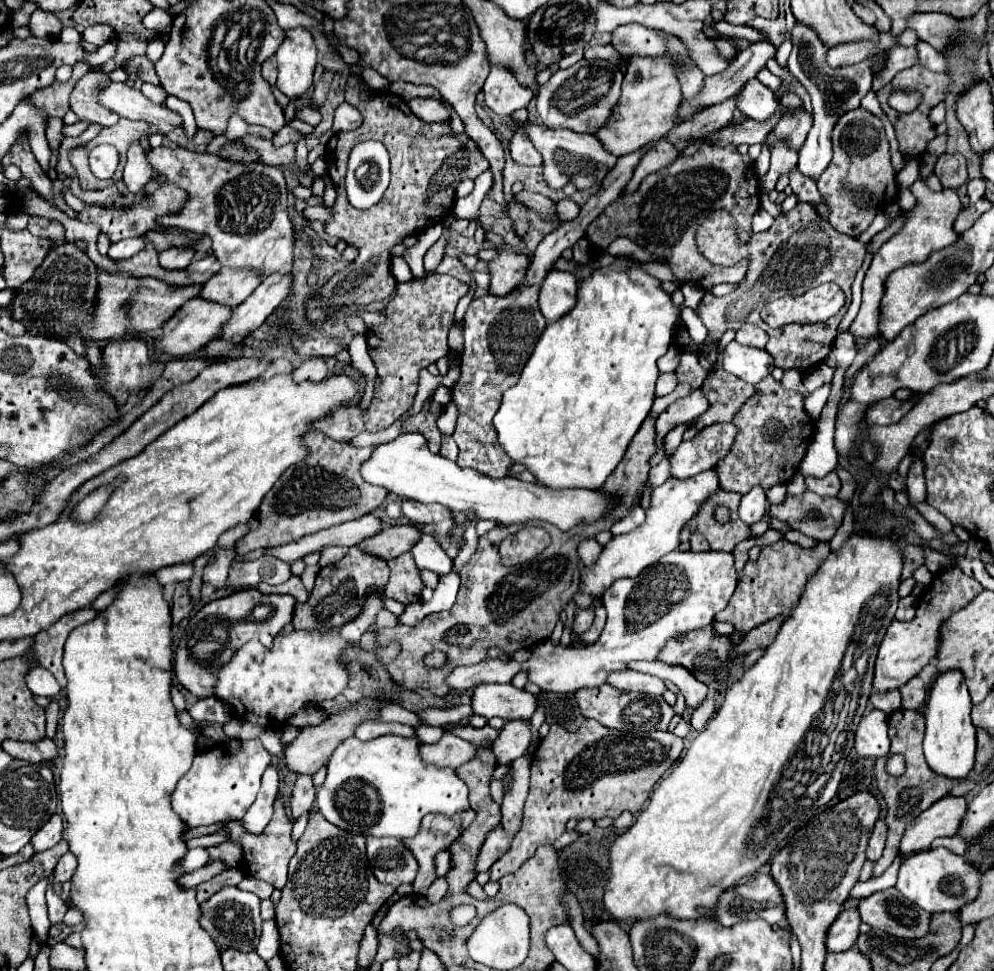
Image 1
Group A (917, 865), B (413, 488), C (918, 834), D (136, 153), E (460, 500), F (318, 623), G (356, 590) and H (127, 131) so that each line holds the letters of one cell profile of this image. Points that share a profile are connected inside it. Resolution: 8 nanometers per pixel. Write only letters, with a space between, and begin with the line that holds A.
A
B E
C
D
F G
H

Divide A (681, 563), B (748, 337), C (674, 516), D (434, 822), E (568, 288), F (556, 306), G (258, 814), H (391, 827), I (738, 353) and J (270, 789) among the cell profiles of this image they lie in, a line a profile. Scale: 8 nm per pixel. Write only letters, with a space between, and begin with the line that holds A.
A
B
C
D
E F
G J
H
I

